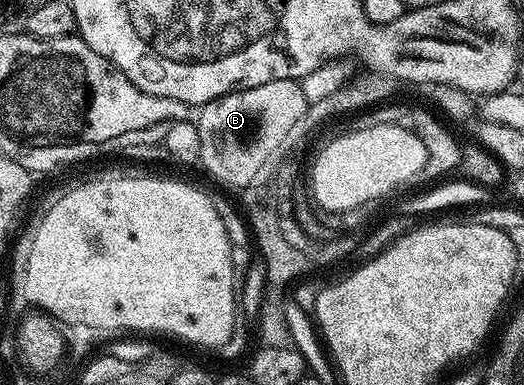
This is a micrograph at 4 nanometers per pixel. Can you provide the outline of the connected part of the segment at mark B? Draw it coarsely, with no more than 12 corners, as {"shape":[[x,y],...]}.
{"shape":[[296,79],[232,91],[195,119],[200,166],[248,187],[303,117]]}

